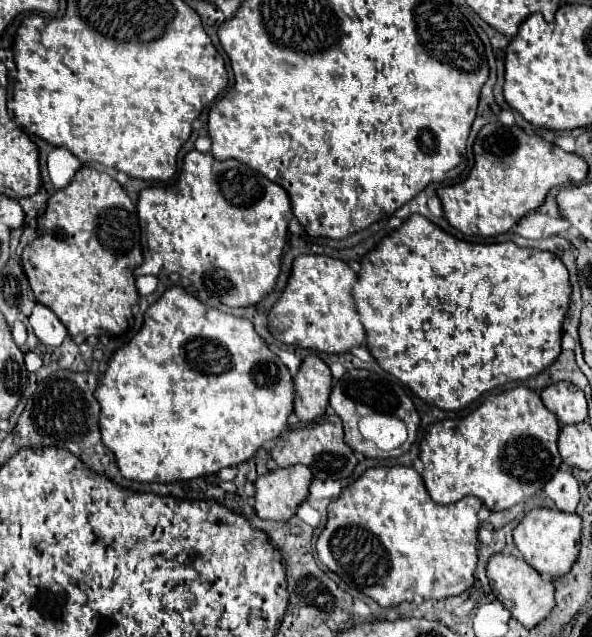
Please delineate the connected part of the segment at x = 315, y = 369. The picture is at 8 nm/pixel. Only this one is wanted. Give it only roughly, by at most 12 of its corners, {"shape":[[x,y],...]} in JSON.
{"shape":[[317,357],[303,359],[293,413],[307,423],[325,415],[331,371]]}

